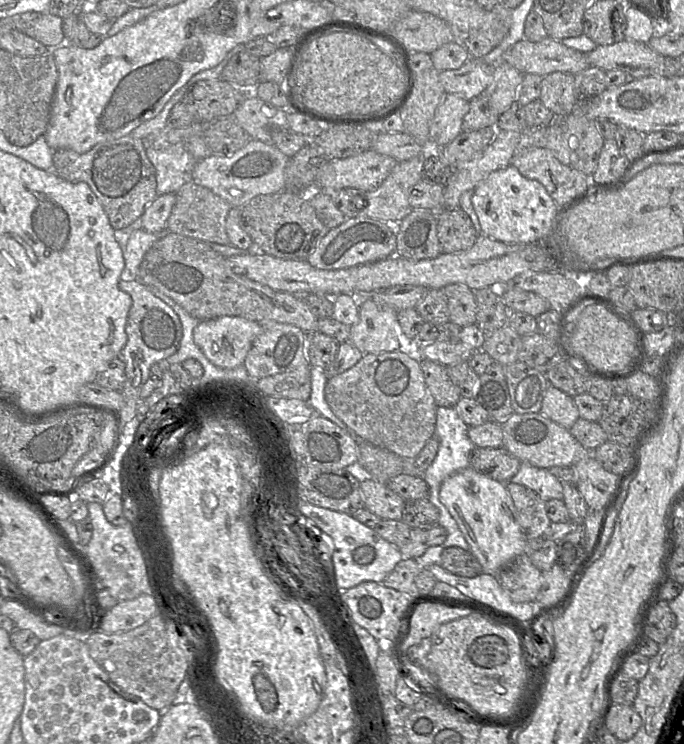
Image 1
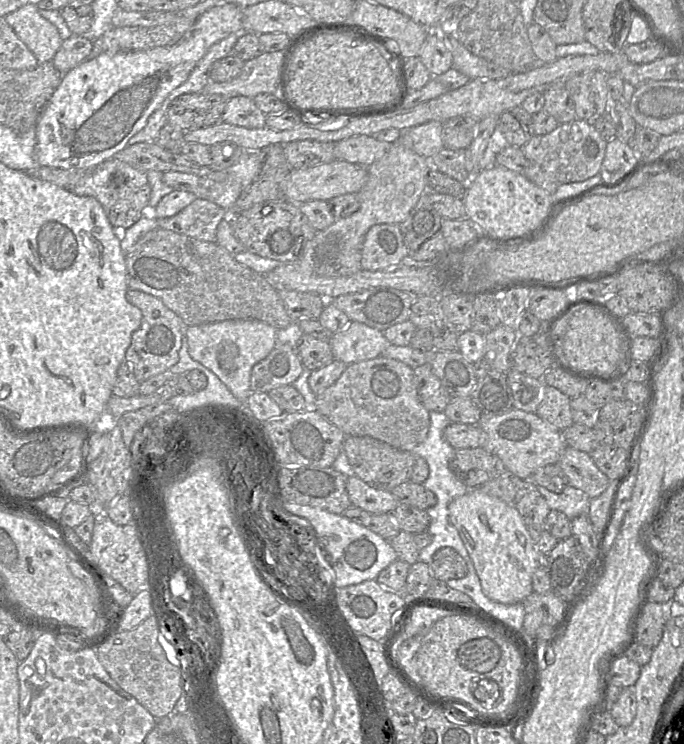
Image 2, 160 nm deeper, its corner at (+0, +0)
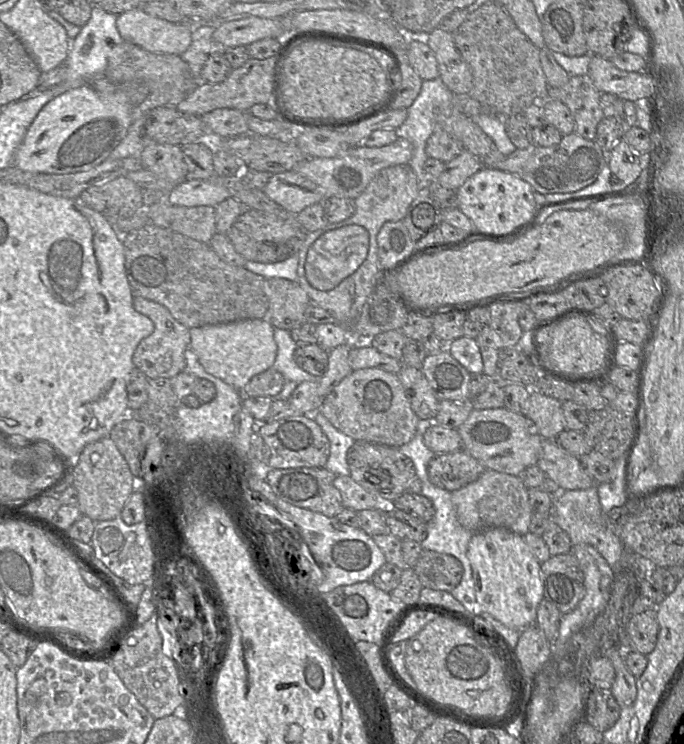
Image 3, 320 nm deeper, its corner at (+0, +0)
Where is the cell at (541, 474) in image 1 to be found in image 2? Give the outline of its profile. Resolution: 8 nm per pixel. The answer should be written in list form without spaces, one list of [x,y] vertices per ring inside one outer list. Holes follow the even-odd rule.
[[[537,486],[551,510],[564,513],[570,520],[589,513],[591,499],[583,491],[566,486],[561,493],[554,493],[543,486]]]

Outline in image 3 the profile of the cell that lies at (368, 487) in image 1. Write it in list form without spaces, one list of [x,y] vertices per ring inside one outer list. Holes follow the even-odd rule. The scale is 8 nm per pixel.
[[[336,476],[334,486],[340,494],[343,508],[360,512],[368,509],[390,507],[390,505],[382,505],[350,476]]]

